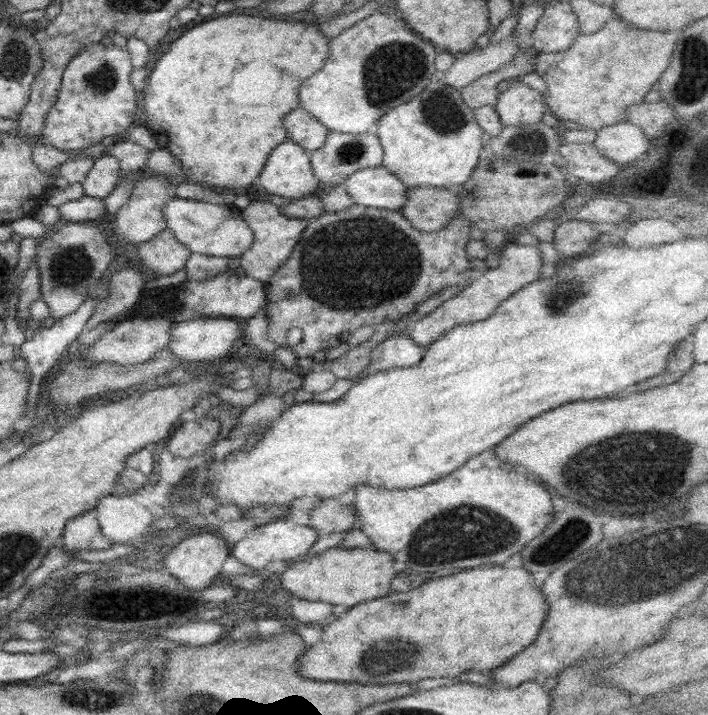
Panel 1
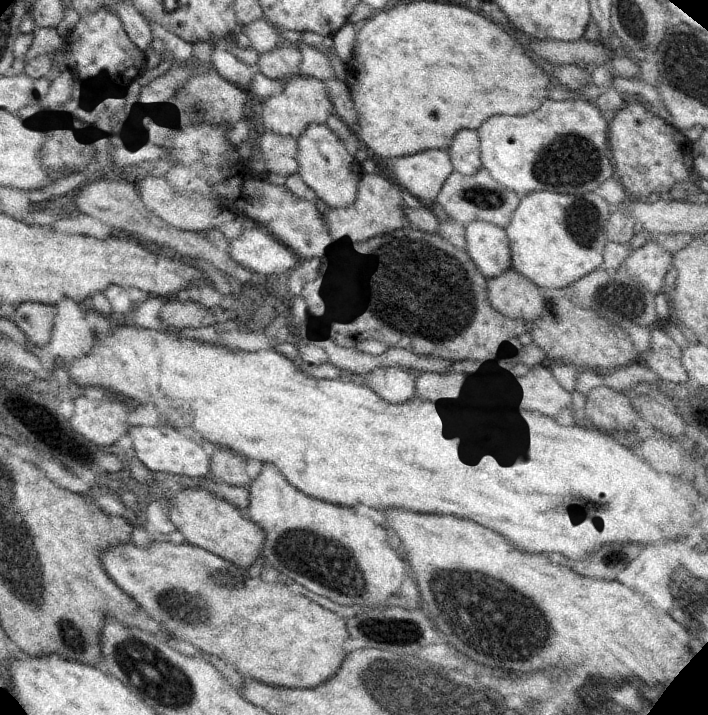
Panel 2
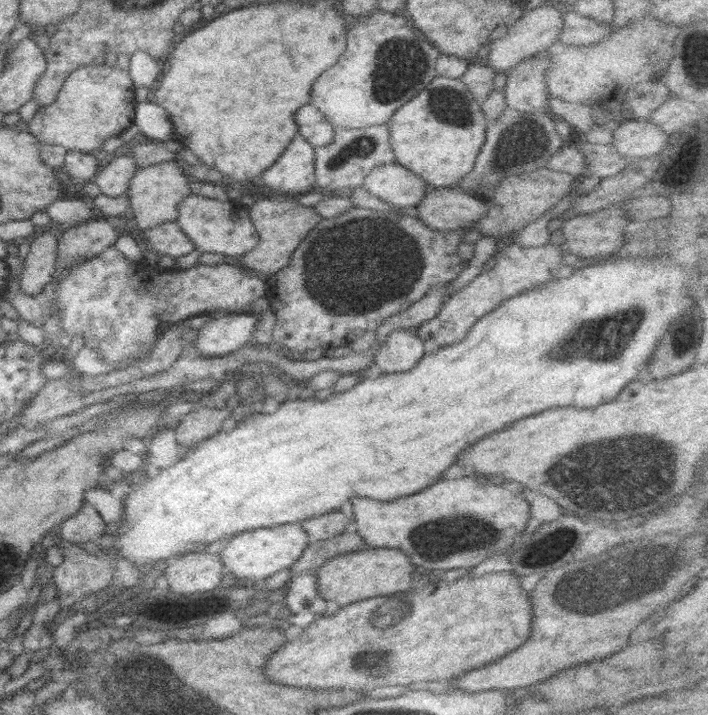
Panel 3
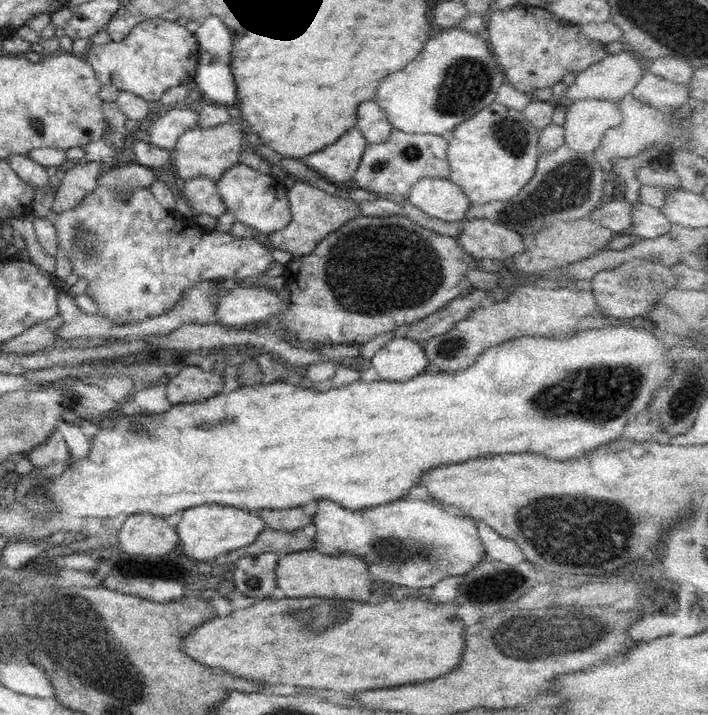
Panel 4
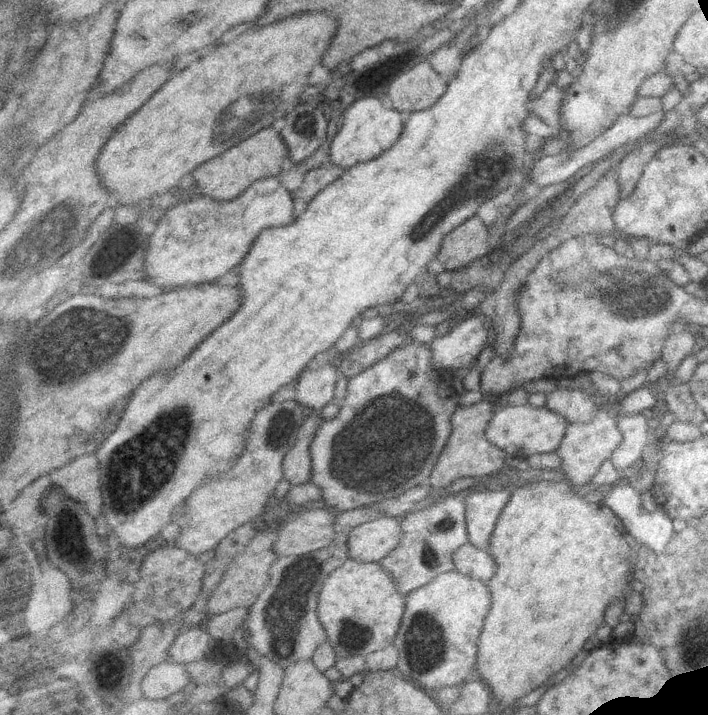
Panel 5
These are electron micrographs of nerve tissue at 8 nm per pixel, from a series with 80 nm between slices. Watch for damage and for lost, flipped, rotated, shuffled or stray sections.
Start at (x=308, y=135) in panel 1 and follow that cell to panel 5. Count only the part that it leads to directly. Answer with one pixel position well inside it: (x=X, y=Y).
(x=469, y=560)

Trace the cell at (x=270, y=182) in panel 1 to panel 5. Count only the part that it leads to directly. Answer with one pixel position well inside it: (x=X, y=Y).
(x=481, y=509)

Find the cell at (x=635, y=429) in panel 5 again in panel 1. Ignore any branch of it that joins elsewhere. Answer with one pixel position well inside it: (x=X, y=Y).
(x=105, y=174)

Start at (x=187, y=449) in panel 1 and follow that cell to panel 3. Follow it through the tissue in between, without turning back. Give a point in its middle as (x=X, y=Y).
(x=206, y=422)

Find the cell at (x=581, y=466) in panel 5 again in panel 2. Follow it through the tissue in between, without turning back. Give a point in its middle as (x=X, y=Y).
(x=300, y=102)

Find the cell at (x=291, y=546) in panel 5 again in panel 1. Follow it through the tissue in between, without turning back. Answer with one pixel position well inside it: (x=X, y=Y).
(x=428, y=209)

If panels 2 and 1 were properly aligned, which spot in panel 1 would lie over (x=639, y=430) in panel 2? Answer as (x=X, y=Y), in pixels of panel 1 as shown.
(x=621, y=233)

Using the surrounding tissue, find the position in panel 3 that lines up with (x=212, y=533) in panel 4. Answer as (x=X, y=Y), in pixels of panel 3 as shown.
(x=255, y=560)

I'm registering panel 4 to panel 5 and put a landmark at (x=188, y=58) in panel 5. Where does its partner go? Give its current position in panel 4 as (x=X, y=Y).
(x=312, y=697)

